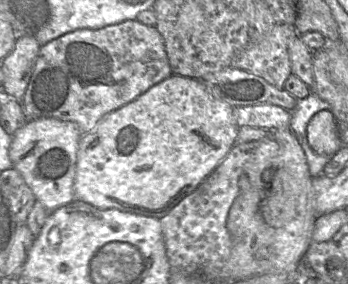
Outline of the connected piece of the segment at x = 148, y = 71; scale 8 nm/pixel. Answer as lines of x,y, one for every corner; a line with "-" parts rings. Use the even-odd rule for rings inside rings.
128,20
98,30
79,29
40,47
25,95
20,102
27,121
56,118
78,125
82,135
92,131
107,114
130,103
173,75
164,39
153,26

